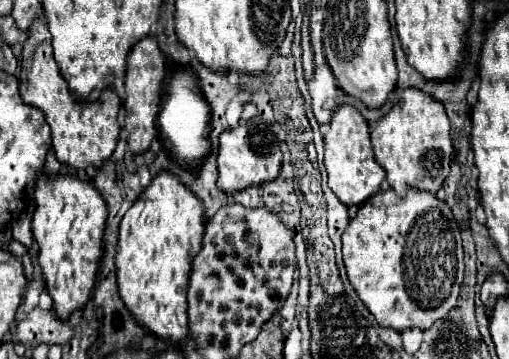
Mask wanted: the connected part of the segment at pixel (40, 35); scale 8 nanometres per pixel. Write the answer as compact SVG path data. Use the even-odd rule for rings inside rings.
M37 16L27 36L29 38L23 44L21 72L19 72L19 84L21 84L19 92L23 102L27 102L29 106L37 106L45 114L45 120L51 126L53 150L61 164L69 164L75 170L83 170L87 164L99 166L99 162L107 160L113 154L117 144L117 136L119 136L117 116L121 106L119 96L115 94L113 88L107 88L101 92L95 104L87 104L87 106L77 104L75 98L69 94L67 82L63 80L53 60L51 34L47 30L47 22Z

